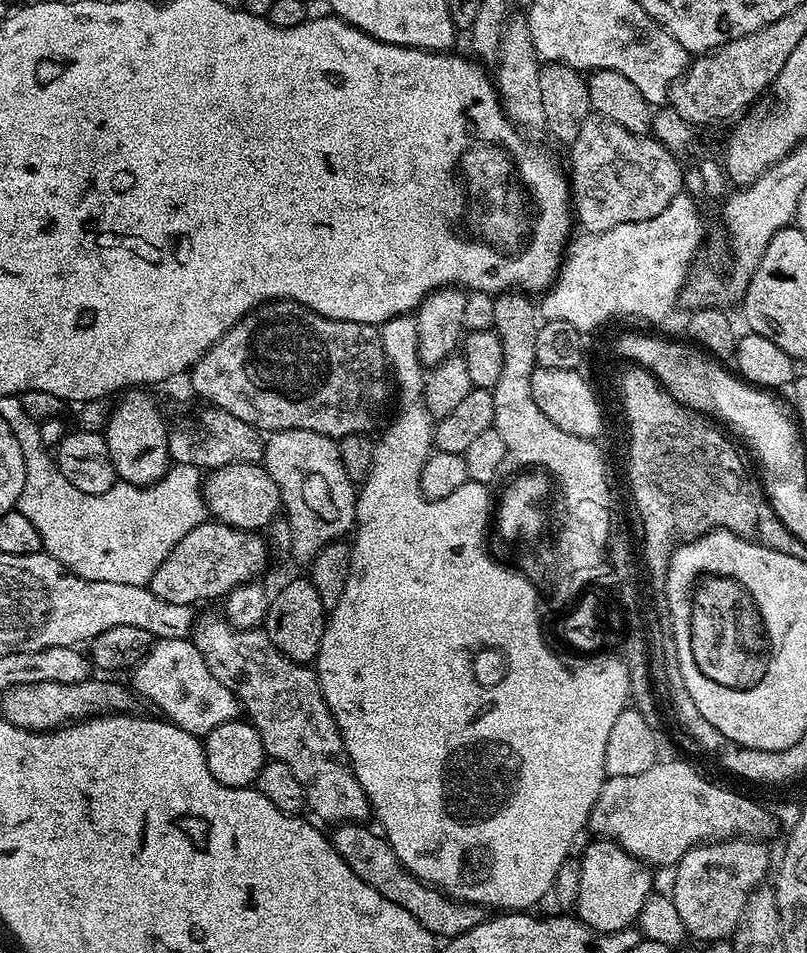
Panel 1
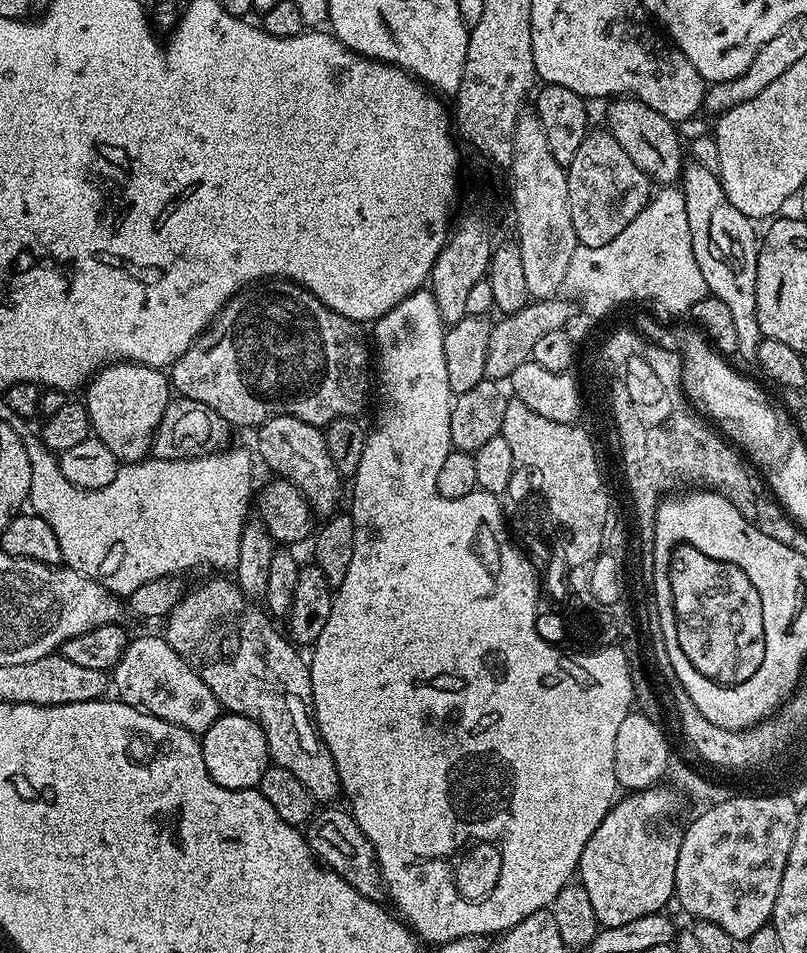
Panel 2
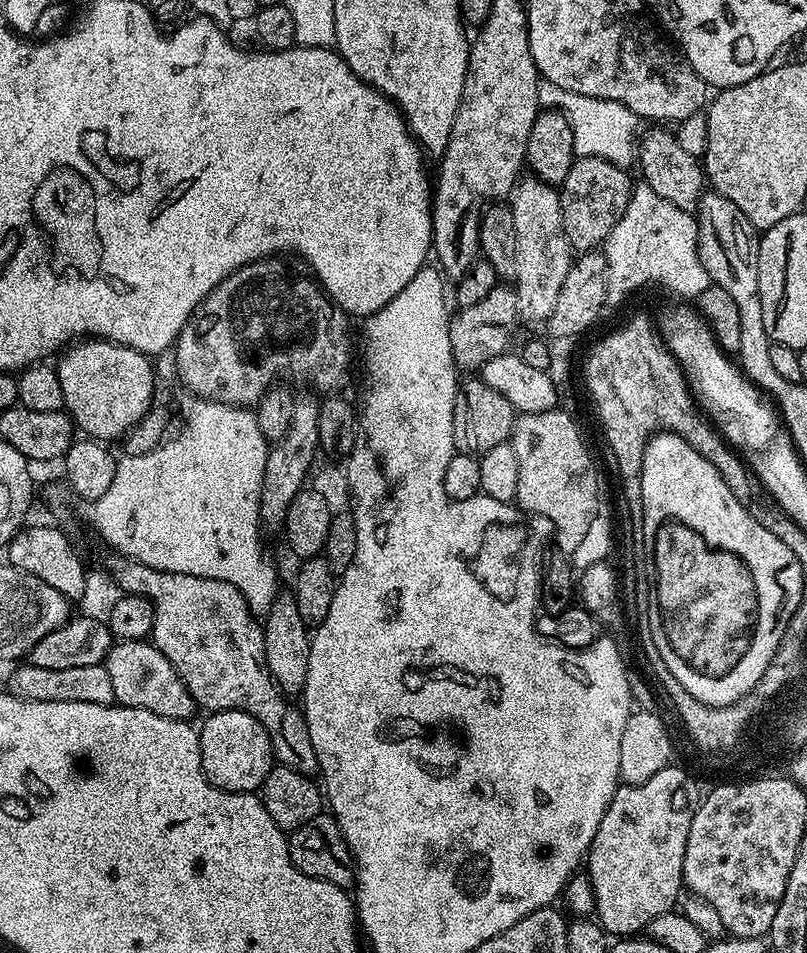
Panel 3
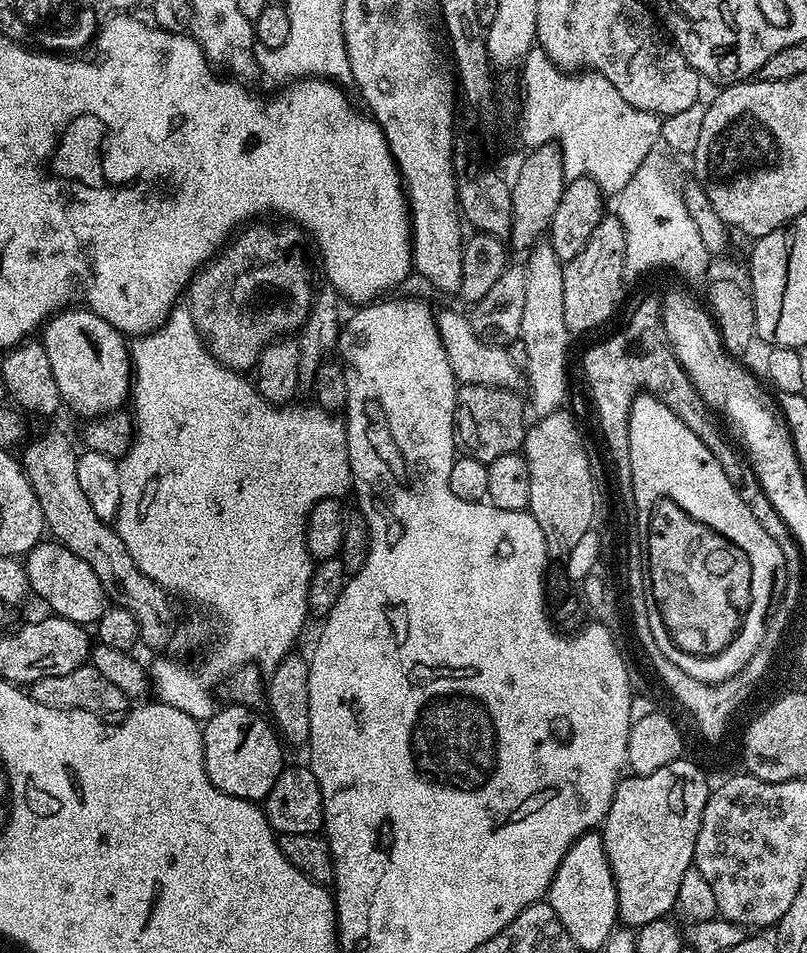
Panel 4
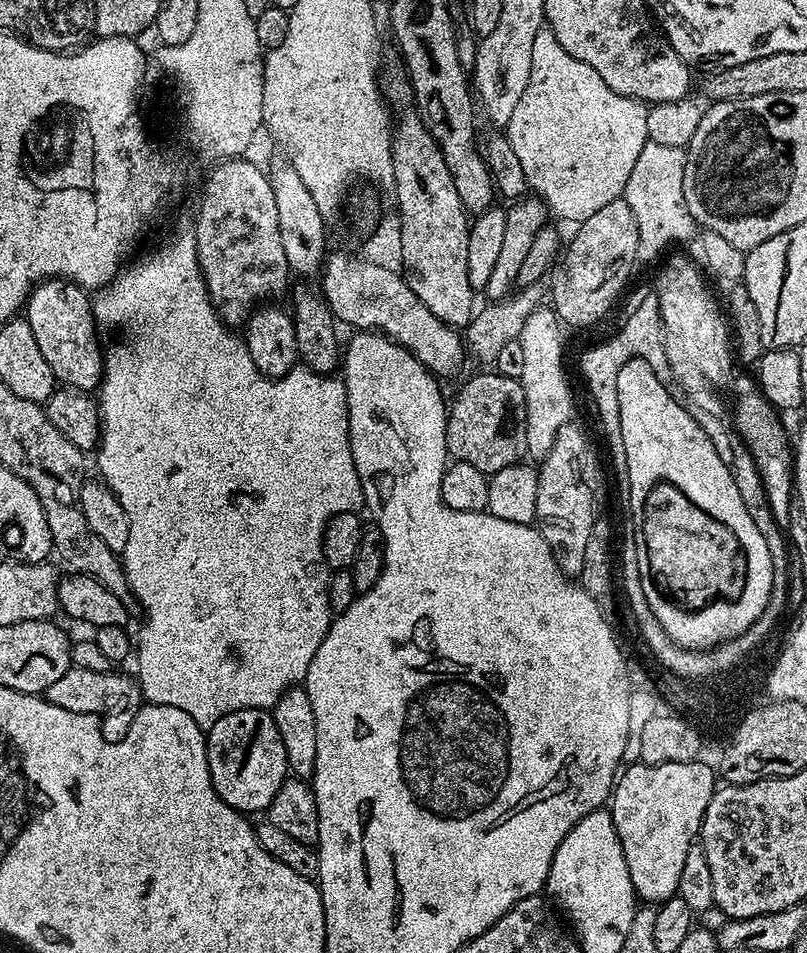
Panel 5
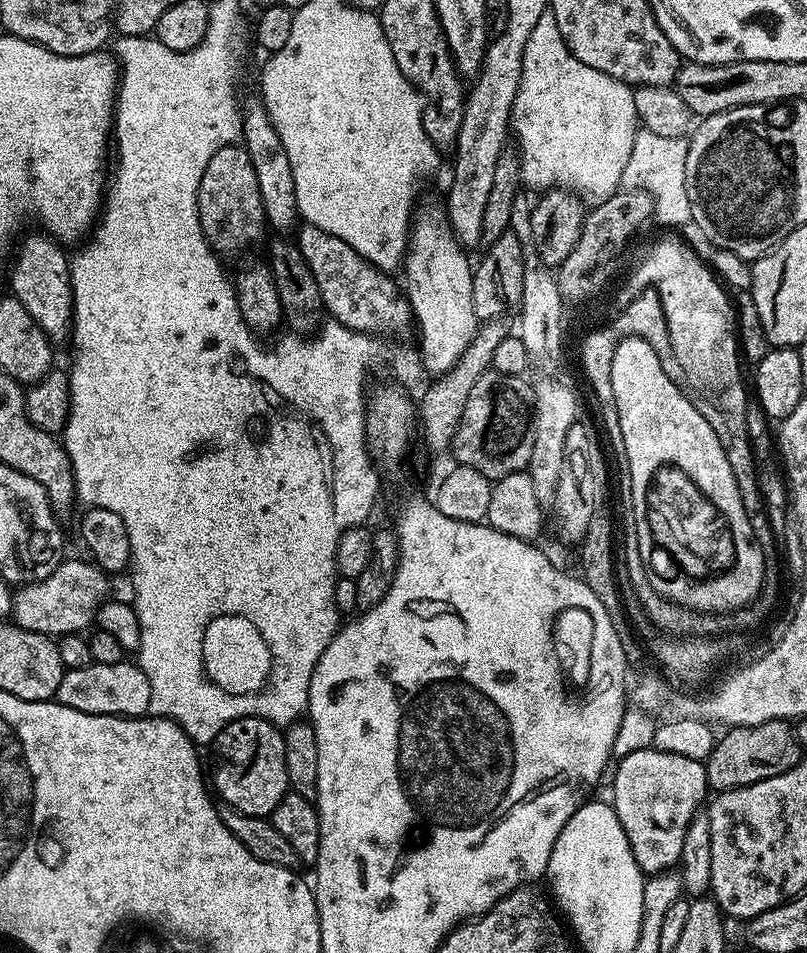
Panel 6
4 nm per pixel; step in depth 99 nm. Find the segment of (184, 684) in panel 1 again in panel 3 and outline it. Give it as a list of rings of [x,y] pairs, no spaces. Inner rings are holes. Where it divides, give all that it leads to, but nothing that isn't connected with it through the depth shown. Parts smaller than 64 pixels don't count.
[[[148,640],[113,643],[103,665],[114,685],[114,701],[121,708],[145,708],[162,718],[187,721],[191,721],[192,715],[198,712],[196,699],[174,670],[170,658],[166,658],[166,654],[162,654],[162,650]]]

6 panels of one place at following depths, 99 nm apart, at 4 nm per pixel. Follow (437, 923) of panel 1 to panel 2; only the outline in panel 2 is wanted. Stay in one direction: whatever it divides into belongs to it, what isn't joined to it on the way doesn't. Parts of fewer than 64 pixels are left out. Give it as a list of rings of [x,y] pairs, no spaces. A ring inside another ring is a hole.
[[[324,806],[315,813],[306,825],[306,839],[313,856],[320,861],[323,867],[328,868],[334,874],[338,874],[358,894],[362,894],[371,900],[383,901],[386,896],[384,879],[380,873],[380,863],[376,861],[374,846],[370,846],[370,838],[362,834],[358,822],[354,822],[351,811],[343,807]]]

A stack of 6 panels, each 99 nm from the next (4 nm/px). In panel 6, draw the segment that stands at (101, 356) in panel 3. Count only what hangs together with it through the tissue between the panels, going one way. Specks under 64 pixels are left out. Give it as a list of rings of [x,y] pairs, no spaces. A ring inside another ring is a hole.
[[[28,236],[14,252],[12,264],[11,295],[30,310],[30,318],[53,342],[67,341],[72,327],[72,269],[69,253],[59,248],[55,239],[44,236]],[[45,236],[45,237],[44,237]],[[48,239],[48,240],[47,240]],[[56,244],[57,245],[56,245]],[[17,251],[17,252],[16,252]],[[16,256],[16,261],[15,260]]]

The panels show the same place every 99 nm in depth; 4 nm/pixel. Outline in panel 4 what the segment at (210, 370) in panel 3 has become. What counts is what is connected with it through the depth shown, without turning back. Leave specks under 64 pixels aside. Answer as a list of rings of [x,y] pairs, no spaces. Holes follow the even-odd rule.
[[[252,222],[247,226],[239,229],[224,245],[223,249],[216,253],[195,276],[192,277],[192,283],[186,289],[186,307],[188,312],[194,318],[194,326],[198,330],[198,334],[204,340],[204,346],[211,352],[214,359],[219,364],[225,364],[228,368],[233,368],[235,372],[244,374],[249,370],[255,369],[256,359],[259,358],[260,352],[267,344],[287,337],[289,334],[299,333],[304,327],[304,319],[308,317],[308,312],[312,308],[312,297],[314,295],[314,287],[308,281],[308,260],[304,257],[304,248],[300,245],[300,236],[302,232],[297,225],[291,222],[276,222],[280,224],[264,224],[268,222]]]

